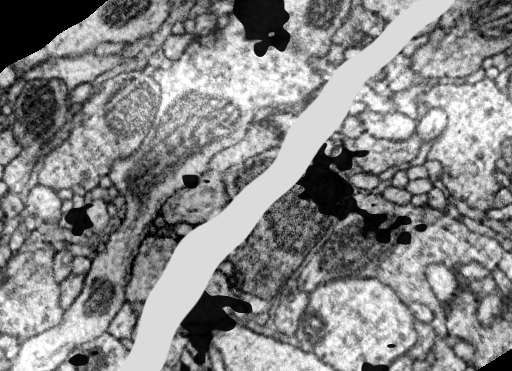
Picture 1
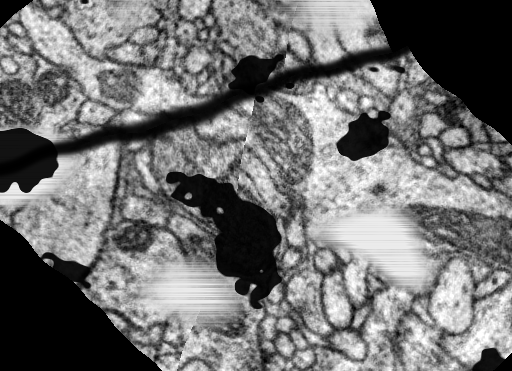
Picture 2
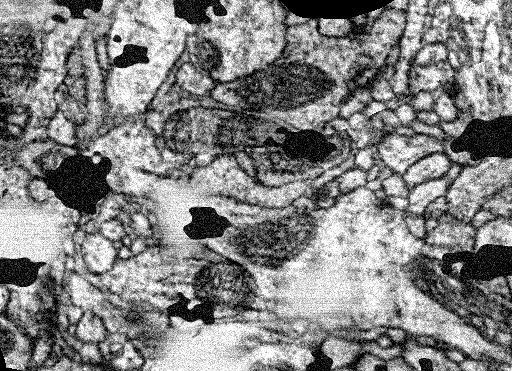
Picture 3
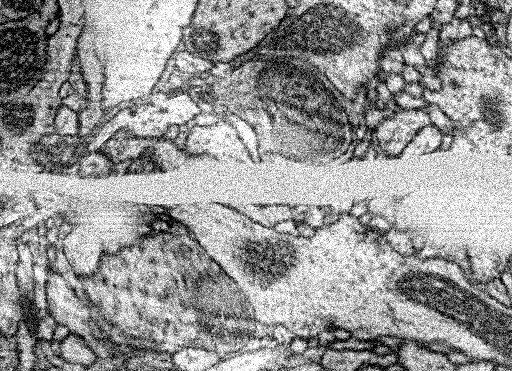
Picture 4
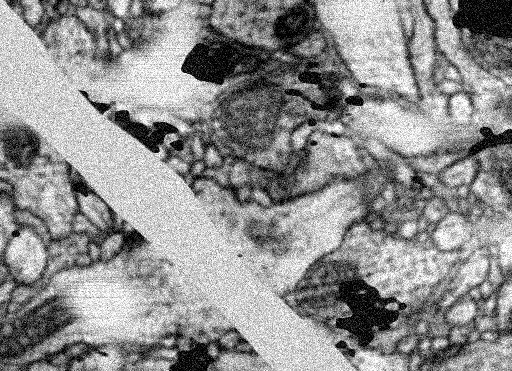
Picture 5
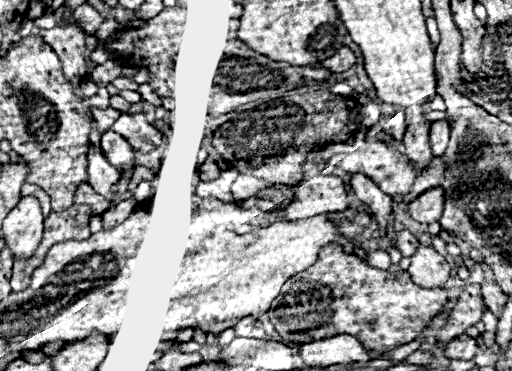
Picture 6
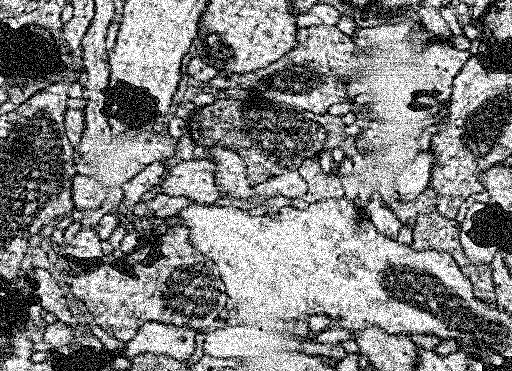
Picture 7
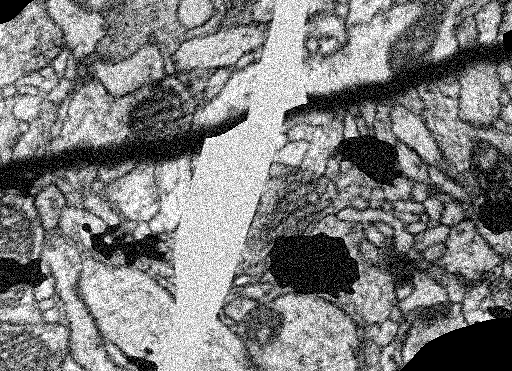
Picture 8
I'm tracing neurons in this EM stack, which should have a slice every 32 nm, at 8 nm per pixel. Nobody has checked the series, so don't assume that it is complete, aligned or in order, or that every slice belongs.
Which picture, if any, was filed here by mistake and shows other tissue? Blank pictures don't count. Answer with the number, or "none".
none

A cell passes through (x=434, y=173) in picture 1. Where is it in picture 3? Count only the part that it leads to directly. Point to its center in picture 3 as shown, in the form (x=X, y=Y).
(x=447, y=109)

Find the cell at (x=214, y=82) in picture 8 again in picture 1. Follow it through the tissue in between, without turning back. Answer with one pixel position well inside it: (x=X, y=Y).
(x=174, y=45)

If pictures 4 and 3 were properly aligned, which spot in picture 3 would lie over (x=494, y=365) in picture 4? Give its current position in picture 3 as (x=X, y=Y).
(x=494, y=361)

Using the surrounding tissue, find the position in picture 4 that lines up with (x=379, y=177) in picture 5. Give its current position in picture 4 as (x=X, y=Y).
(x=169, y=156)

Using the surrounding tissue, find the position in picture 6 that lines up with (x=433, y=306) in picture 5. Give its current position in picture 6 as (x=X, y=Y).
(x=426, y=341)

